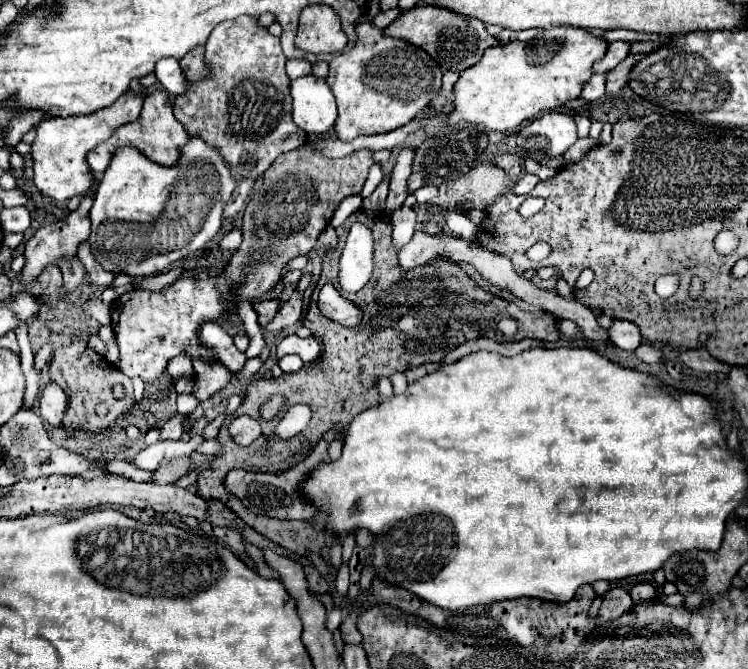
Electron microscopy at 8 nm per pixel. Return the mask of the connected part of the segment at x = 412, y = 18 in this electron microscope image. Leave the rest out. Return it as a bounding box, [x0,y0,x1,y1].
[383,3,499,71]

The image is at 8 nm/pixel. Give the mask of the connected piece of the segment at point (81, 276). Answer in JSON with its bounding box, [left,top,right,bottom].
[59,259,87,299]

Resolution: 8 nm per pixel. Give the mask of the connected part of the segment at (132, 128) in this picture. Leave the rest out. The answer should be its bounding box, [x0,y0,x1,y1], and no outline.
[87,91,189,175]

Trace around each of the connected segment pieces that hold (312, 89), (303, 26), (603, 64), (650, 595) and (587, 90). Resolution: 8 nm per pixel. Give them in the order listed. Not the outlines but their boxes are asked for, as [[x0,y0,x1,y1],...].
[[291,75,337,135],[295,5,345,53],[593,41,629,73],[629,583,657,605],[579,75,605,103]]

